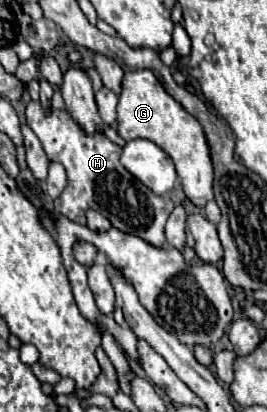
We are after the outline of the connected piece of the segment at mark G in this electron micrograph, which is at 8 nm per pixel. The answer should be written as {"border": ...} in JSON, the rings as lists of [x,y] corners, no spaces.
{"border":[[[151,70],[125,72],[117,104],[117,132],[127,142],[135,138],[147,138],[155,142],[173,160],[183,190],[193,204],[203,208],[209,200],[213,200],[213,164],[203,128],[193,116],[183,112],[181,104],[175,104],[175,100],[167,96],[165,88]]]}

